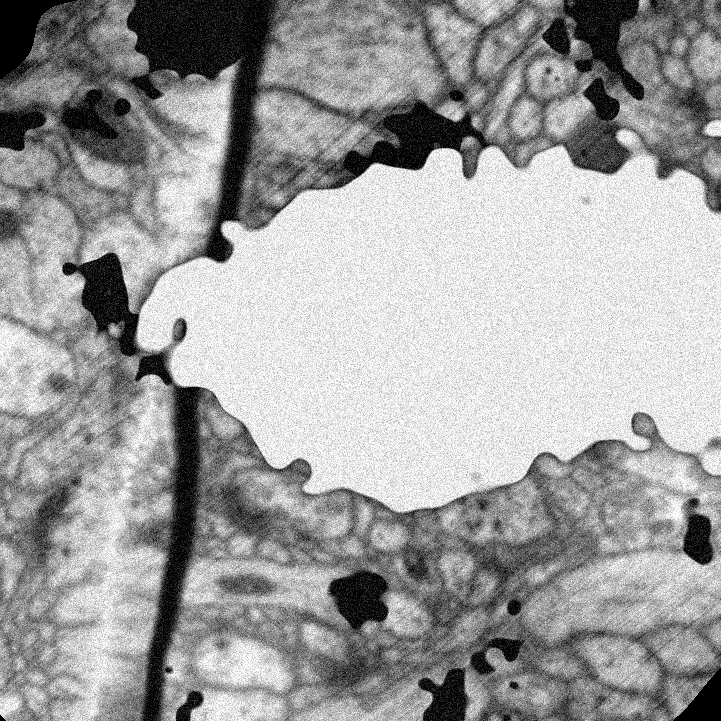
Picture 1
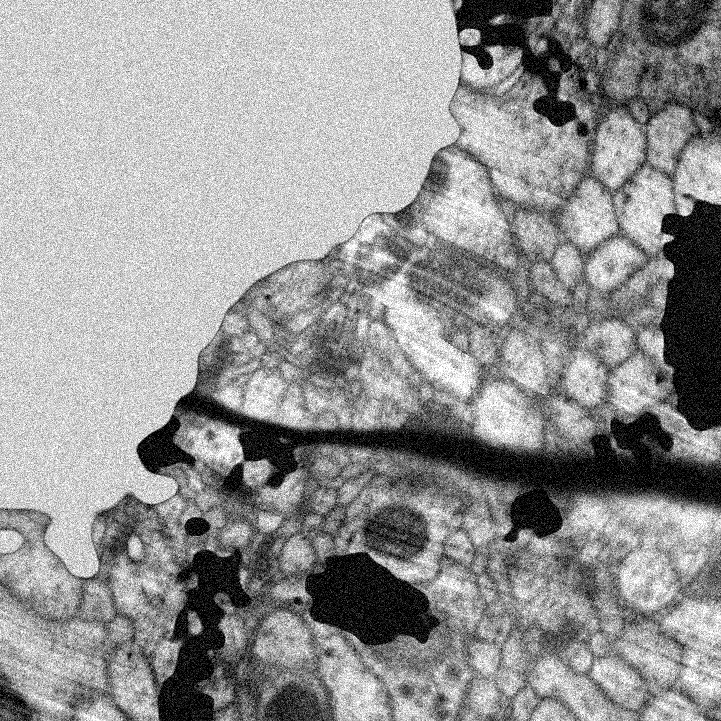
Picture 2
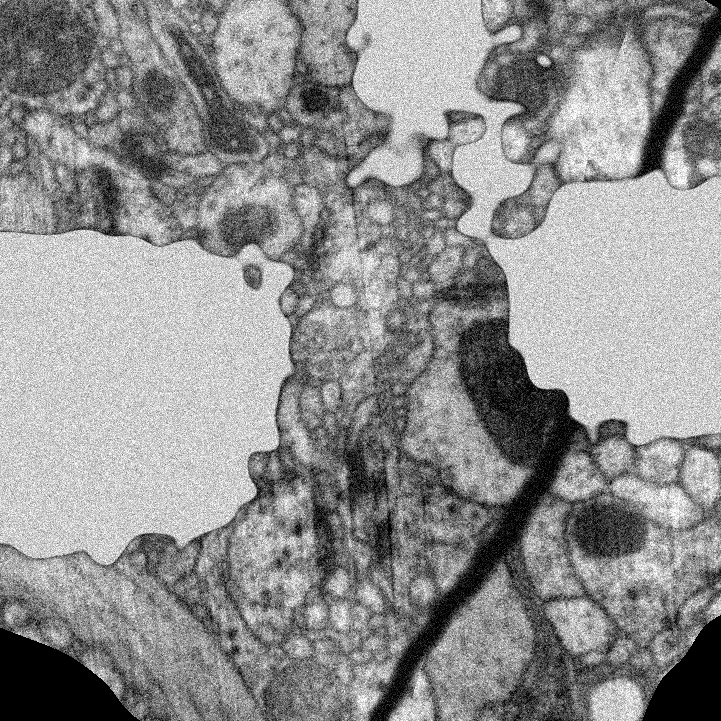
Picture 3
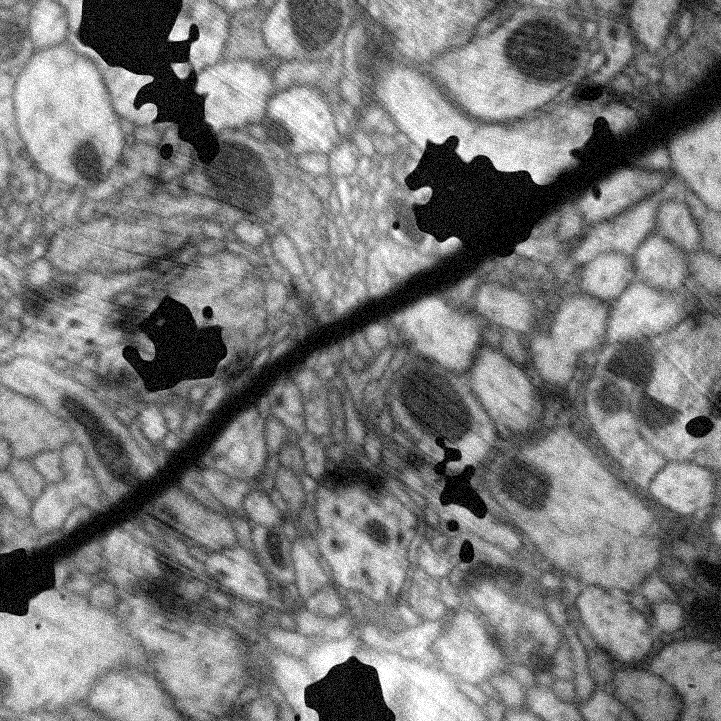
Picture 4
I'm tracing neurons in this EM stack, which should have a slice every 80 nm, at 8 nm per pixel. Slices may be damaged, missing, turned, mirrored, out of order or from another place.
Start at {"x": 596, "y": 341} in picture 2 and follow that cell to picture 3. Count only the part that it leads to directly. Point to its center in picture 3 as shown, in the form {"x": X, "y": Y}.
{"x": 613, "y": 454}

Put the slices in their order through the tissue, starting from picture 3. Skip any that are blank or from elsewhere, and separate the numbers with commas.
3, 1, 4, 2

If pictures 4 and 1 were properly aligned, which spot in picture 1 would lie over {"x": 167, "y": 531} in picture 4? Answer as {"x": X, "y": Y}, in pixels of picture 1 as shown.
{"x": 331, "y": 613}

